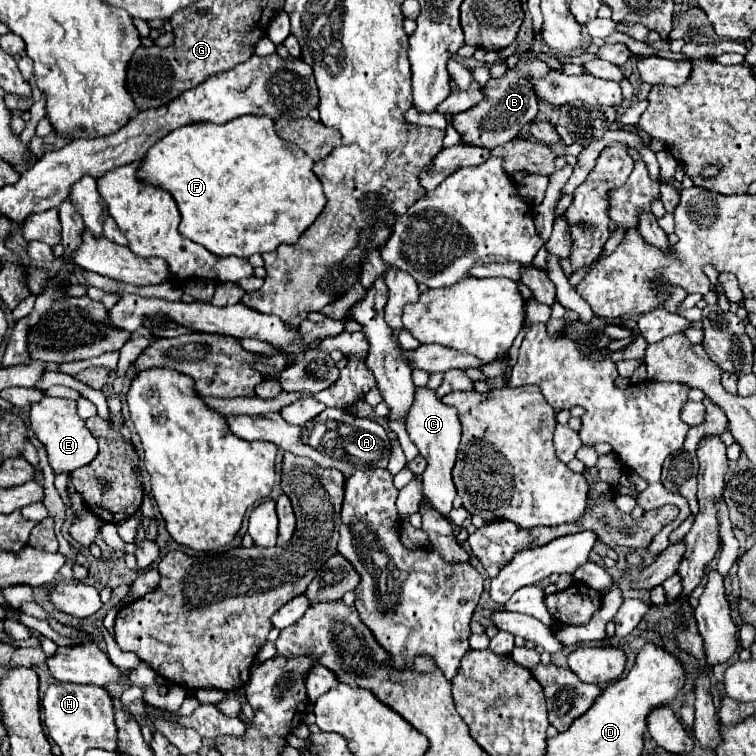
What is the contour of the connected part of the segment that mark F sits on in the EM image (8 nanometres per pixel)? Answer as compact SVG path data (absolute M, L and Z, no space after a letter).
M248 114L226 124L194 122L170 132L146 152L138 176L148 184L170 190L182 214L180 230L188 240L202 244L216 256L250 258L252 254L272 252L280 244L294 244L318 218L328 200L312 166L314 160L306 152L282 146L272 118Z

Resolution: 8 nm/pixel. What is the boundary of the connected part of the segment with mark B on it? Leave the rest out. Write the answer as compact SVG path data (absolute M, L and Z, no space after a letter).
M528 60L518 62L516 68L510 68L502 78L488 80L484 86L484 98L472 106L466 112L454 114L452 126L462 134L462 142L484 146L484 148L496 148L516 138L516 134L522 132L522 128L528 128L536 120L538 114L538 96L534 90L534 80L546 76L550 72L550 66L542 60Z

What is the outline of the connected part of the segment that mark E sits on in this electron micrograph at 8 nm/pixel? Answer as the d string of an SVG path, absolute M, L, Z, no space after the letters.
M42 396L40 402L32 404L30 410L30 428L34 430L36 438L42 440L42 444L48 450L50 466L56 474L60 472L74 472L80 466L86 466L96 454L98 454L98 442L86 428L84 420L76 412L76 402L68 398L52 398Z

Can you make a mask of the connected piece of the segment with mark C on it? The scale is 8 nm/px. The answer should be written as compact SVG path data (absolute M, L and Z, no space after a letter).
M420 386L414 392L414 406L410 410L410 422L406 422L406 430L412 438L412 442L418 446L420 454L428 460L428 468L422 474L422 490L424 500L434 506L438 512L448 516L452 510L452 502L456 498L456 486L452 482L452 466L456 460L456 450L460 442L460 420L458 410L446 406L434 390Z

